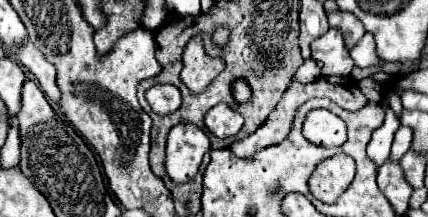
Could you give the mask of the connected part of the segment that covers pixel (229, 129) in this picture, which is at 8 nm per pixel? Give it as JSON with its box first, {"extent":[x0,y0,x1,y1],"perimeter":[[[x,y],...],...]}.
{"extent":[204,103,242,139],"perimeter":[[[224,103],[212,107],[204,117],[206,127],[220,139],[232,137],[242,127],[242,115]]]}

